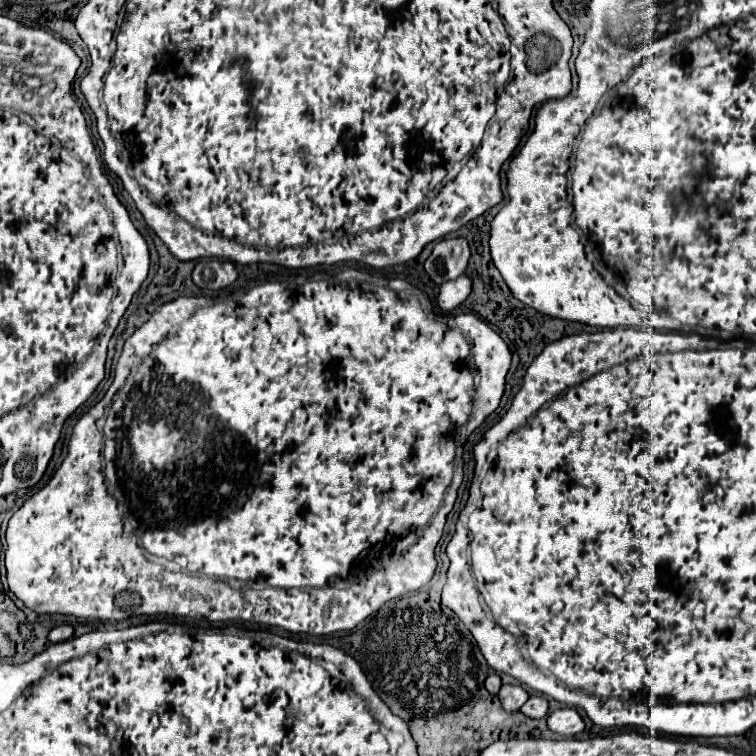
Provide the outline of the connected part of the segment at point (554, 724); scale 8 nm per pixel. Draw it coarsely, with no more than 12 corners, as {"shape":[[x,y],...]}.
{"shape":[[574,708],[548,716],[548,728],[560,736],[576,736],[584,722]]}

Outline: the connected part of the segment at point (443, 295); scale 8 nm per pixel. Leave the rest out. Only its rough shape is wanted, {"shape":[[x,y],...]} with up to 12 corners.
{"shape":[[468,276],[442,284],[438,306],[456,310],[470,294]]}

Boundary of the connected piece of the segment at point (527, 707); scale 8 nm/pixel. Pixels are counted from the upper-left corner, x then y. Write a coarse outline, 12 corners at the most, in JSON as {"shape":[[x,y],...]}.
{"shape":[[530,696],[522,706],[528,718],[544,718],[548,702],[542,696]]}

